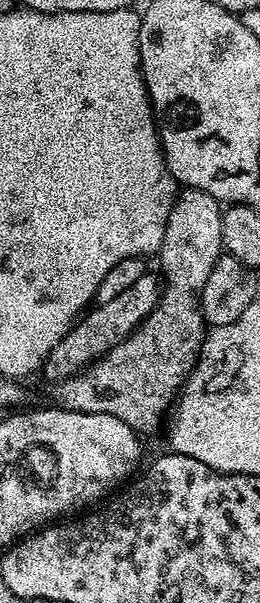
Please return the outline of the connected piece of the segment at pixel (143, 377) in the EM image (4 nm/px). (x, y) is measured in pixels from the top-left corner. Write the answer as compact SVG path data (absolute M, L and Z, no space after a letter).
M187 187L177 192L164 228L164 242L158 250L164 277L162 273L163 288L160 289L154 311L150 311L148 318L106 356L99 357L73 377L55 382L53 389L56 390L52 397L59 408L73 409L79 413L109 413L114 415L114 419L122 419L122 423L126 423L138 435L152 433L160 424L165 424L184 382L188 380L188 374L196 368L200 346L206 336L206 322L204 314L200 312L200 293L206 287L206 279L210 279L210 271L214 271L214 263L222 255L224 240L221 216L222 205L214 199L214 195Z

